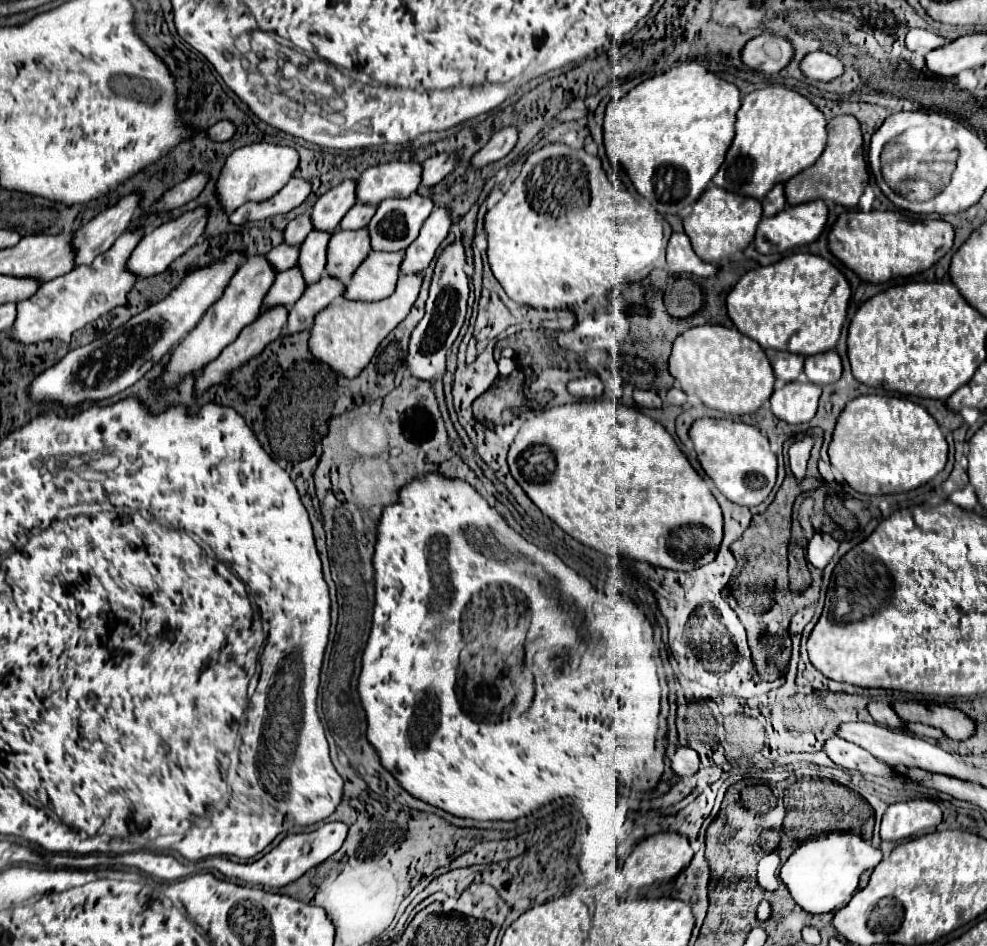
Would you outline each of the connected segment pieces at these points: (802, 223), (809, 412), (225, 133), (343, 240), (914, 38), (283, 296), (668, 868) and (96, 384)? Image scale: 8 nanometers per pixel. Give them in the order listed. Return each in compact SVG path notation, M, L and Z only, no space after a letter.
M823 200L805 202L799 206L787 206L779 214L771 218L763 218L759 222L757 234L755 234L755 248L761 254L783 253L788 250L810 245L819 238L827 224L827 206Z
M795 380L775 390L771 396L771 410L787 424L809 422L819 406L821 388L807 380Z
M223 120L223 124L215 124L209 128L209 138L211 140L217 140L217 142L225 142L229 140L233 134L235 134L235 124L229 122L229 120Z
M367 228L337 230L329 240L325 270L333 278L339 278L347 284L369 252L371 240L367 238Z
M911 30L905 38L905 44L909 50L919 50L919 52L927 54L927 52L943 46L945 38L935 32L929 32L929 30Z
M293 266L291 270L285 270L283 274L277 274L265 302L263 302L263 310L267 310L267 306L275 306L275 304L285 304L285 306L293 306L305 292L307 282L303 282L303 276L299 276L299 270Z
M659 832L653 834L645 840L641 840L633 852L629 854L629 858L623 864L623 876L627 880L629 886L649 886L653 882L663 882L663 880L671 880L675 878L681 870L685 870L689 866L693 858L693 848L689 846L687 836L679 834L679 832Z
M243 250L229 252L223 260L215 260L209 266L189 272L181 284L161 302L151 304L147 310L133 316L127 324L99 336L87 346L71 350L55 366L37 376L31 384L33 400L57 400L63 406L75 406L81 402L99 402L125 388L133 386L151 366L155 366L175 344L179 344L201 320L205 310L223 294L223 288L245 258Z

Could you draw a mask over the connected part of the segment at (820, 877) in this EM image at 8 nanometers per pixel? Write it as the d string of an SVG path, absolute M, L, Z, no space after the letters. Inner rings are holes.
M827 832L815 838L803 840L787 862L781 866L781 880L787 886L795 904L799 904L809 914L835 912L851 900L859 886L859 878L865 870L875 868L883 858L881 850L865 842L861 836L851 832Z

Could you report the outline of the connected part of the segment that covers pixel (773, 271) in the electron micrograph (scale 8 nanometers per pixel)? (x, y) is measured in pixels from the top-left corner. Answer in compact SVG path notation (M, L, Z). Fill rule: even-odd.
M797 252L775 264L749 270L729 292L727 314L741 334L757 340L763 348L811 356L837 346L849 298L847 278L829 260Z

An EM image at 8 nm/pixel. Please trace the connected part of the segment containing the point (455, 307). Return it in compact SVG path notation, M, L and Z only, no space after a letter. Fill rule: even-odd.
M461 238L449 244L437 260L431 290L429 290L429 300L425 304L425 316L411 334L409 354L407 354L407 364L411 374L421 380L435 380L439 374L445 372L445 356L451 350L463 326L465 312L467 312L467 298L469 298L469 276L465 274L465 264L467 264L467 256Z

